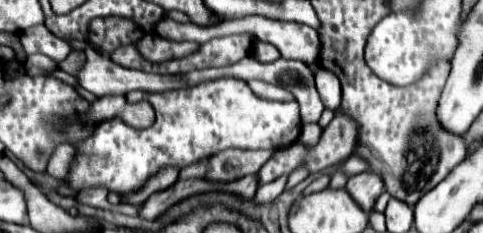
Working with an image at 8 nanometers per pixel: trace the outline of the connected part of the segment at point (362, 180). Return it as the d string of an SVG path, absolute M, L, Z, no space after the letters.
M365 172L365 174L357 174L353 178L349 178L347 182L347 192L351 194L351 198L365 210L371 212L377 198L383 192L383 180L379 174L375 172Z

